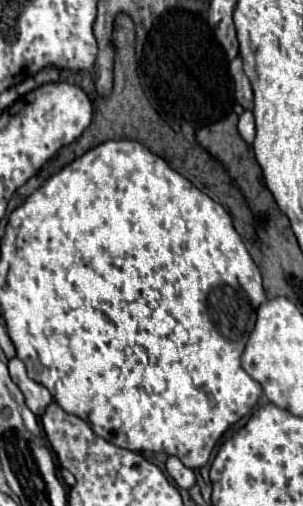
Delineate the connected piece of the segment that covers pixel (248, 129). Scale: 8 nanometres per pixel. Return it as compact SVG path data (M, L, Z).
M245 111L241 117L239 117L239 135L245 139L245 143L253 143L255 139L255 121L253 121L253 113L251 111Z

